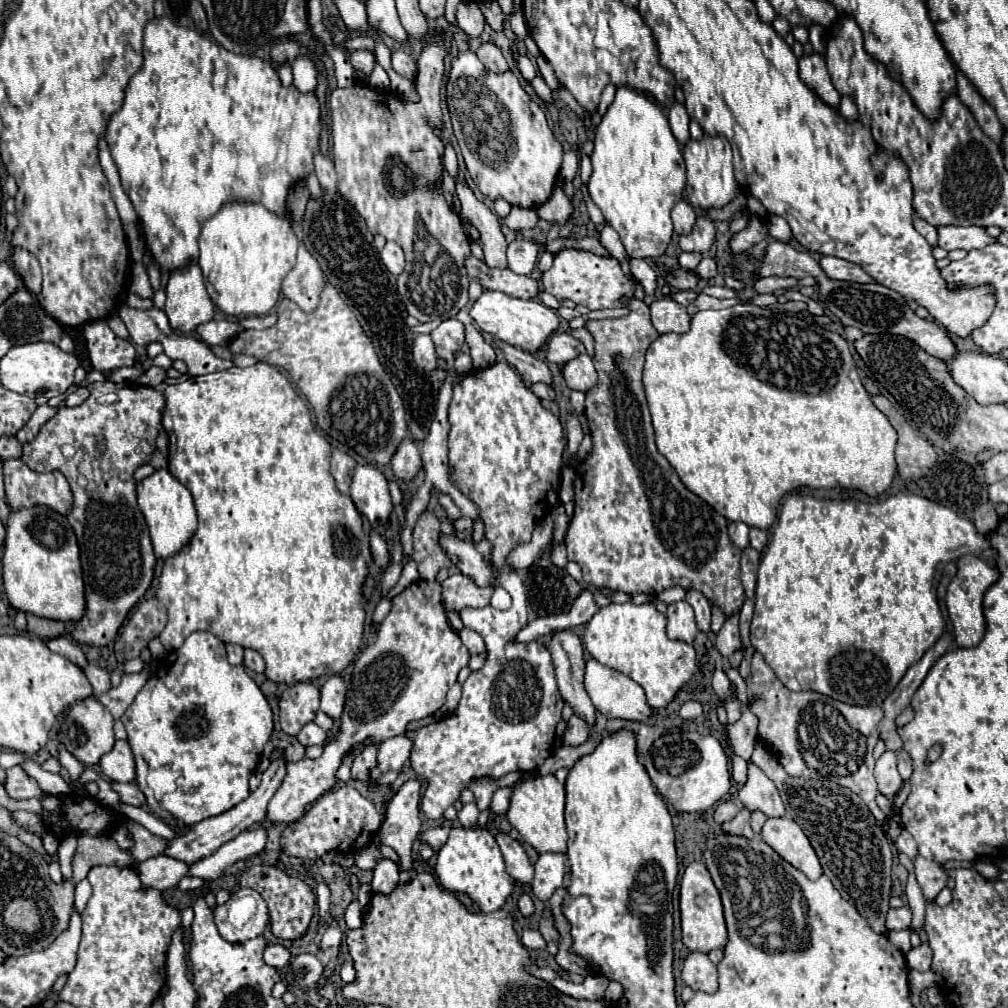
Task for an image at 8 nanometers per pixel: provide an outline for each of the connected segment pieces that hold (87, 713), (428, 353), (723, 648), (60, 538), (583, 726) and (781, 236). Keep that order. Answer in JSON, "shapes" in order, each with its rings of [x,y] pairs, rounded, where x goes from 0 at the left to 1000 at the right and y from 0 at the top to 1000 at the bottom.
{"shapes":[[[[86,691],[82,695],[76,695],[74,699],[70,699],[70,703],[66,707],[63,707],[63,717],[57,725],[57,731],[70,749],[80,753],[80,757],[96,759],[100,749],[104,749],[112,743],[112,737],[114,737],[112,711],[110,711],[108,703],[96,695],[96,691]]],[[[426,330],[414,332],[410,340],[410,356],[414,364],[418,364],[420,368],[430,368],[434,364],[434,352],[432,352],[432,344],[430,344]]],[[[733,608],[723,610],[723,612],[719,614],[715,626],[711,628],[711,644],[713,644],[713,648],[719,650],[719,652],[725,652],[725,650],[733,644],[733,638],[735,638],[735,636],[733,636],[733,622],[731,622],[733,612],[731,612],[731,610],[733,610]]],[[[41,501],[11,509],[1,559],[5,590],[17,606],[57,616],[78,616],[84,610],[78,539],[66,513]]],[[[568,707],[568,711],[564,713],[564,721],[559,729],[559,737],[561,739],[576,739],[584,731],[584,723],[586,723],[584,717]]],[[[765,213],[763,217],[761,217],[761,227],[763,227],[763,233],[767,233],[769,237],[773,237],[773,239],[783,239],[785,237],[785,231],[783,231],[783,223],[781,223],[781,219],[777,217],[777,215],[773,215],[773,213]]]]}

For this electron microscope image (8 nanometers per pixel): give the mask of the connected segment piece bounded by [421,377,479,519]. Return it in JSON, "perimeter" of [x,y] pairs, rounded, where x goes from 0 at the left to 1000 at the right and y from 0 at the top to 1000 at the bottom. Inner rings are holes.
{"perimeter":[[[445,374],[436,388],[436,398],[434,398],[432,416],[428,420],[428,428],[418,439],[422,479],[434,483],[438,489],[443,489],[461,513],[475,515],[473,503],[469,503],[469,499],[465,499],[465,495],[461,495],[461,491],[457,491],[457,487],[453,487],[443,473],[443,432],[445,432],[443,404],[447,398],[447,388],[449,388],[449,374]]]}

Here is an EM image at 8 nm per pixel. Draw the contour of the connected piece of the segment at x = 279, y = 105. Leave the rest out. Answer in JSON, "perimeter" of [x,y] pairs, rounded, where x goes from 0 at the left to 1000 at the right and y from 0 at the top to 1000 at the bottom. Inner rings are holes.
{"perimeter":[[[154,17],[144,27],[142,66],[126,82],[122,104],[116,112],[110,114],[104,138],[110,148],[112,160],[118,168],[122,188],[128,193],[128,197],[138,213],[146,243],[148,243],[154,259],[170,271],[176,265],[184,263],[188,257],[197,255],[197,245],[195,245],[197,229],[199,229],[201,221],[219,207],[219,203],[237,199],[237,197],[239,199],[255,199],[255,201],[263,203],[267,209],[271,209],[275,213],[283,213],[285,211],[285,193],[287,193],[289,184],[293,180],[303,178],[307,172],[311,172],[311,152],[316,150],[316,132],[318,132],[318,118],[316,118],[314,96],[311,92],[297,92],[291,84],[281,86],[277,80],[277,74],[269,63],[259,61],[257,57],[249,57],[249,55],[231,55],[229,51],[223,51],[223,47],[219,47],[217,43],[205,41],[203,37],[199,37],[195,31],[191,31],[188,27],[178,27],[166,17],[158,17],[158,19]]]}

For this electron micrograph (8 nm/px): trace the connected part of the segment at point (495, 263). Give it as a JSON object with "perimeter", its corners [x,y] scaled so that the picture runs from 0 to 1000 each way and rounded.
{"perimeter":[[[453,182],[453,193],[457,199],[455,215],[459,219],[467,221],[469,225],[473,225],[473,229],[477,233],[477,241],[479,241],[479,249],[481,249],[481,261],[485,265],[501,267],[503,265],[503,255],[501,255],[503,239],[497,231],[495,215],[479,199],[475,199],[461,182]]]}

